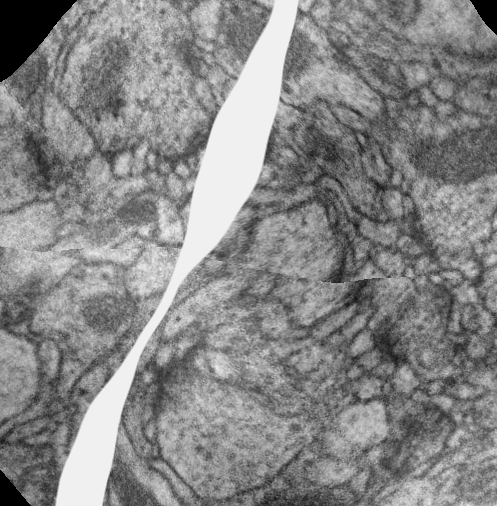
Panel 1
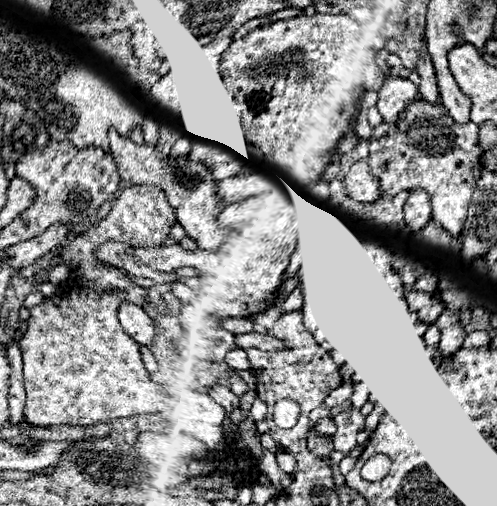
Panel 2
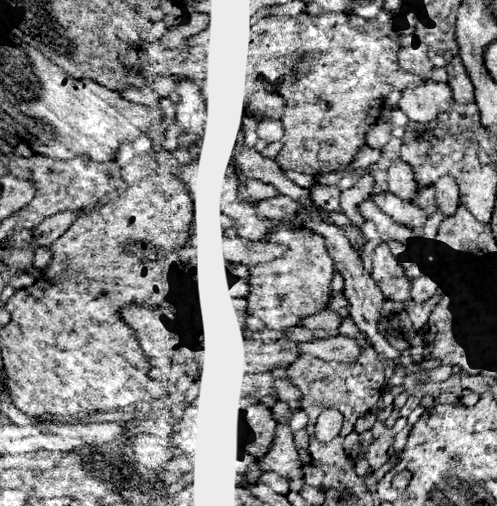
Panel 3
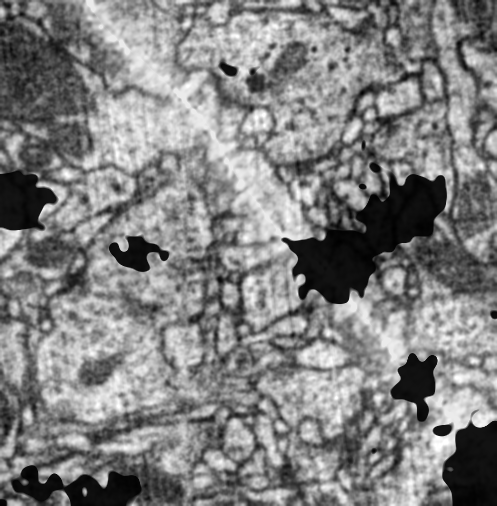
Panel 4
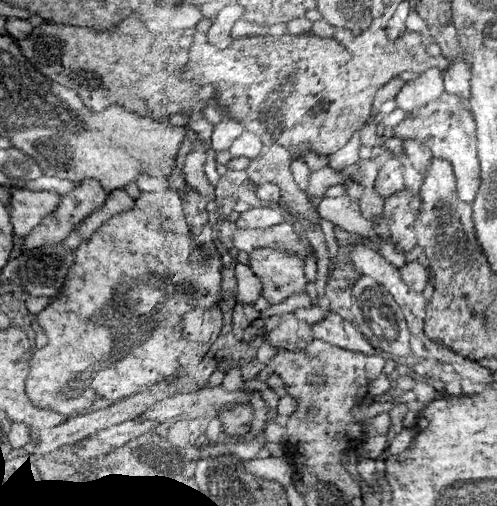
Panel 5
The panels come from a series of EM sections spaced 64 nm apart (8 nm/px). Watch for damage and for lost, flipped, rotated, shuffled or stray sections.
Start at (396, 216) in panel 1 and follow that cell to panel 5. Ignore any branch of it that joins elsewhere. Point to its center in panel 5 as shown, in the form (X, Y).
(416, 276)

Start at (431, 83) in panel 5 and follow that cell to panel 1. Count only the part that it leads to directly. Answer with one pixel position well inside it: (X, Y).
(206, 20)

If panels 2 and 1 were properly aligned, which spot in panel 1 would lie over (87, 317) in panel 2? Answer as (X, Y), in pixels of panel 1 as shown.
(188, 392)

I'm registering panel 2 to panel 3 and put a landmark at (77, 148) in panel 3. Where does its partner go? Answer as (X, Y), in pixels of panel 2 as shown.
(94, 143)

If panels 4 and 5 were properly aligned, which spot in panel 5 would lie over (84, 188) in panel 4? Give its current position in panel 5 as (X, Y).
(64, 200)

